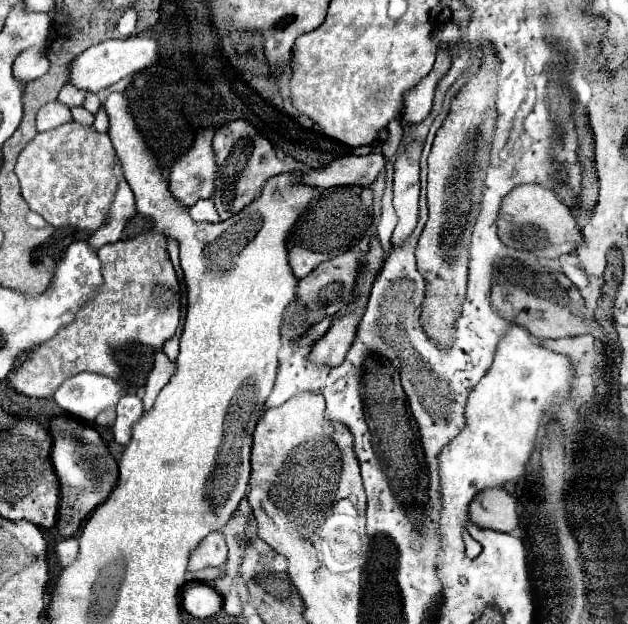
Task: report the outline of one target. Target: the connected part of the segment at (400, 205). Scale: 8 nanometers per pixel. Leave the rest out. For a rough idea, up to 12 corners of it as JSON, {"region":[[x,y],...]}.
{"region":[[421,143],[397,153],[393,207],[399,247],[419,221]]}

